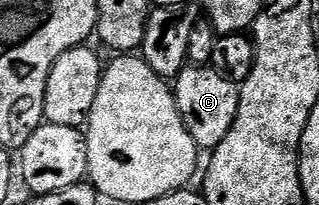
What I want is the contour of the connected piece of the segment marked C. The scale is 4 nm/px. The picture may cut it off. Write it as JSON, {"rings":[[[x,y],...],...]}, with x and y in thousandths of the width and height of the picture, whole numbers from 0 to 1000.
{"rings":[[[583,322],[549,376],[539,415],[542,468],[555,488],[555,532],[618,698],[621,727],[665,732],[712,673],[724,615],[737,595],[737,556],[749,537],[755,454],[746,415],[715,371],[680,346],[665,322]]]}

